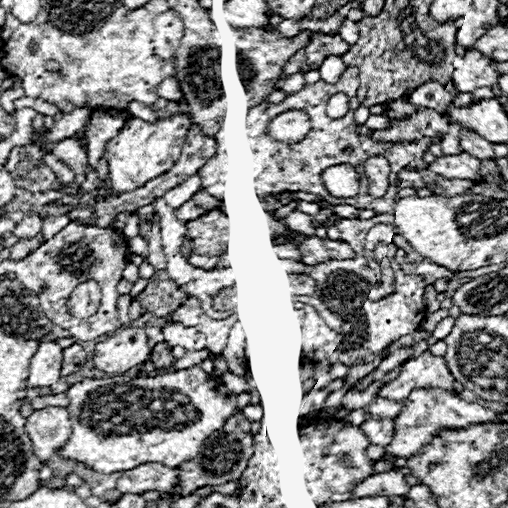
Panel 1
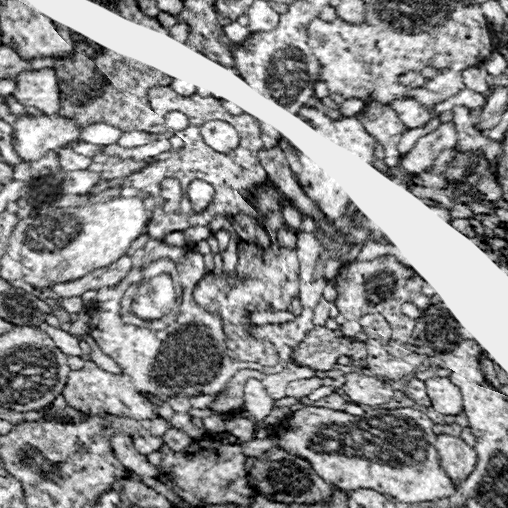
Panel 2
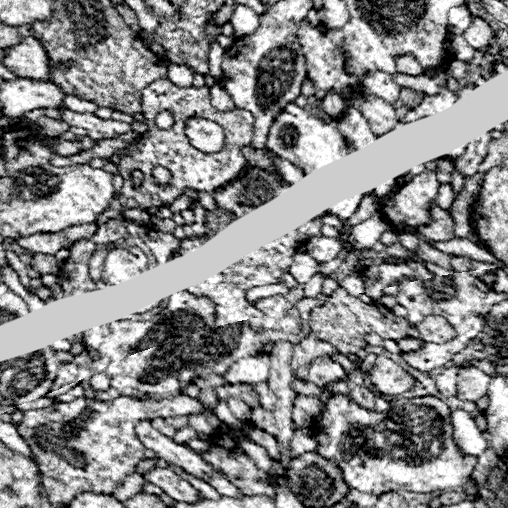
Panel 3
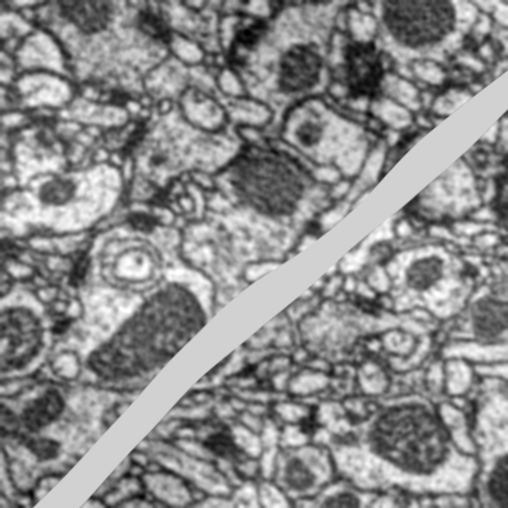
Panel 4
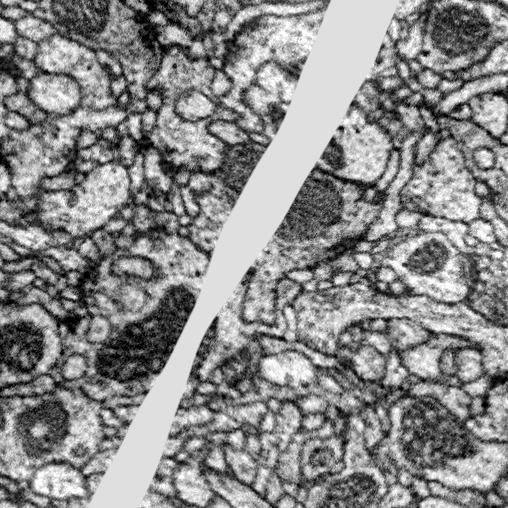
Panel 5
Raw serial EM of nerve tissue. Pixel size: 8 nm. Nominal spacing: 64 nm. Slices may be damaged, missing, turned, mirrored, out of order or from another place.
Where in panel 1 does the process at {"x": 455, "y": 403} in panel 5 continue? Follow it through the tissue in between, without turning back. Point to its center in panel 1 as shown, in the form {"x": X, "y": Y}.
{"x": 48, "y": 428}

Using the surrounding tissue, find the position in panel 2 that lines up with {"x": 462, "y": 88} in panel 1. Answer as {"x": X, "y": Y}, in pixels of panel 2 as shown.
{"x": 44, "y": 107}

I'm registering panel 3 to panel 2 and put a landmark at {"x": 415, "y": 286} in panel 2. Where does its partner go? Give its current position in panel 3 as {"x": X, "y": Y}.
{"x": 480, "y": 294}

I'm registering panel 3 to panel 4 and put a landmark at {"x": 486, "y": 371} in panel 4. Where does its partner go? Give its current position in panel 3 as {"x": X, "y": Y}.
{"x": 502, "y": 378}

